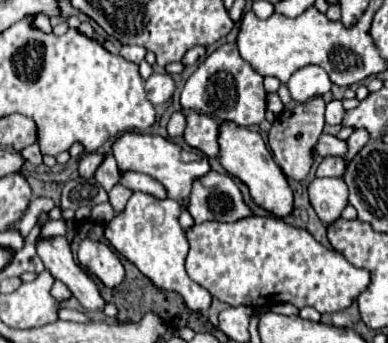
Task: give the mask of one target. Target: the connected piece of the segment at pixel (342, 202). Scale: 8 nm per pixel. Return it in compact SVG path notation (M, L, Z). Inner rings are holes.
M314 179L308 187L308 197L324 225L336 221L348 205L348 189L342 179Z

